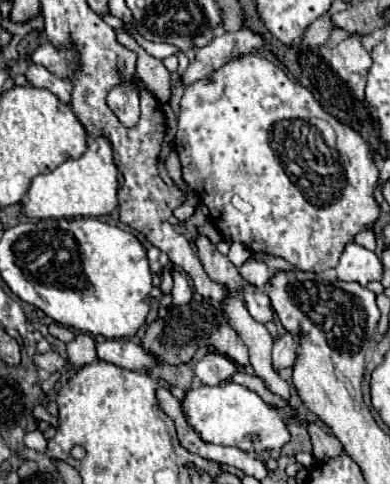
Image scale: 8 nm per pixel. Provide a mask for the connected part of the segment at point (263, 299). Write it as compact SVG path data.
M245 284L243 286L243 300L245 300L245 308L249 310L249 314L261 322L267 324L271 320L275 320L275 314L271 310L271 300L267 298L267 294L259 288L255 288L253 284Z

